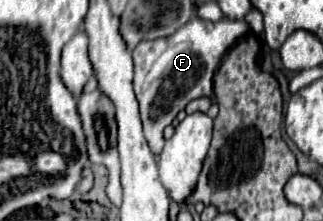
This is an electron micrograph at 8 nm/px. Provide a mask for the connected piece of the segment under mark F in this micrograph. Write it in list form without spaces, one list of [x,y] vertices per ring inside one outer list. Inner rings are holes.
[[[194,17],[174,35],[154,41],[142,41],[140,47],[146,47],[146,55],[142,55],[142,67],[136,67],[134,75],[134,91],[140,103],[140,117],[144,125],[146,141],[152,153],[160,153],[164,147],[162,131],[168,127],[180,109],[186,107],[188,101],[196,97],[212,95],[212,77],[216,67],[220,65],[224,53],[246,33],[250,31],[246,21],[236,21],[222,17],[220,21],[204,21]],[[150,63],[150,65],[148,65]],[[154,77],[154,79],[148,79]]]

